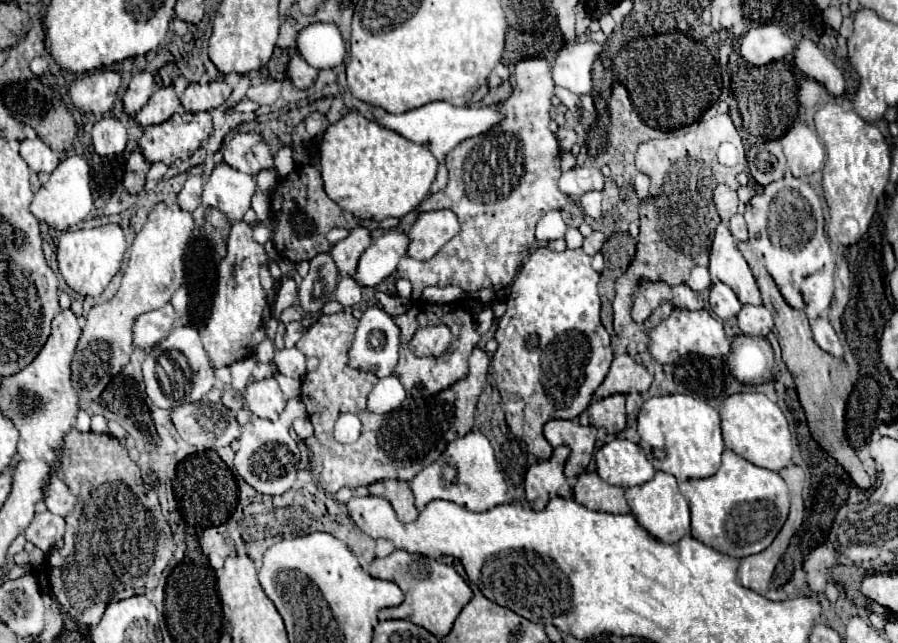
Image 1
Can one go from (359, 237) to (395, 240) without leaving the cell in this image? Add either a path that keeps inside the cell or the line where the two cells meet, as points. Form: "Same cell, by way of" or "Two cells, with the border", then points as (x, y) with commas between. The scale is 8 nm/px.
Two cells, with the border (354, 278), (357, 274), (357, 267), (361, 255), (363, 255), (365, 249), (367, 249), (367, 247), (371, 245), (372, 240), (374, 238)

